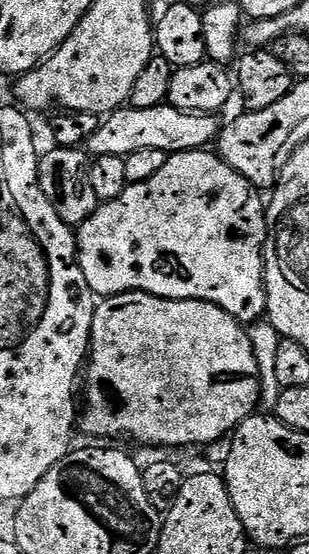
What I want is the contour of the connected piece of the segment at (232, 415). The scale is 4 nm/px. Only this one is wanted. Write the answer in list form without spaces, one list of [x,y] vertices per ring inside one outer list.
[[[145,292],[103,297],[92,323],[86,380],[87,376],[84,392],[82,388],[82,428],[92,436],[125,436],[152,448],[213,444],[235,433],[261,403],[258,360],[247,327],[205,300],[167,300]]]

